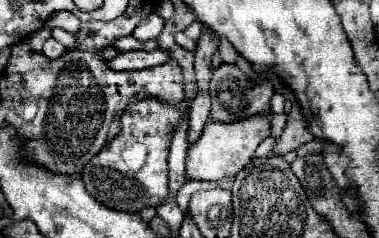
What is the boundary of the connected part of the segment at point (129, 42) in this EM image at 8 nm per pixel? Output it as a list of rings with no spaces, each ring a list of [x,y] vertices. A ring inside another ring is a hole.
[[[126,36],[126,38],[118,38],[118,40],[112,44],[112,48],[120,50],[120,52],[128,52],[128,50],[154,50],[154,48],[158,48],[158,46],[156,46],[156,40],[138,42],[136,38]]]

